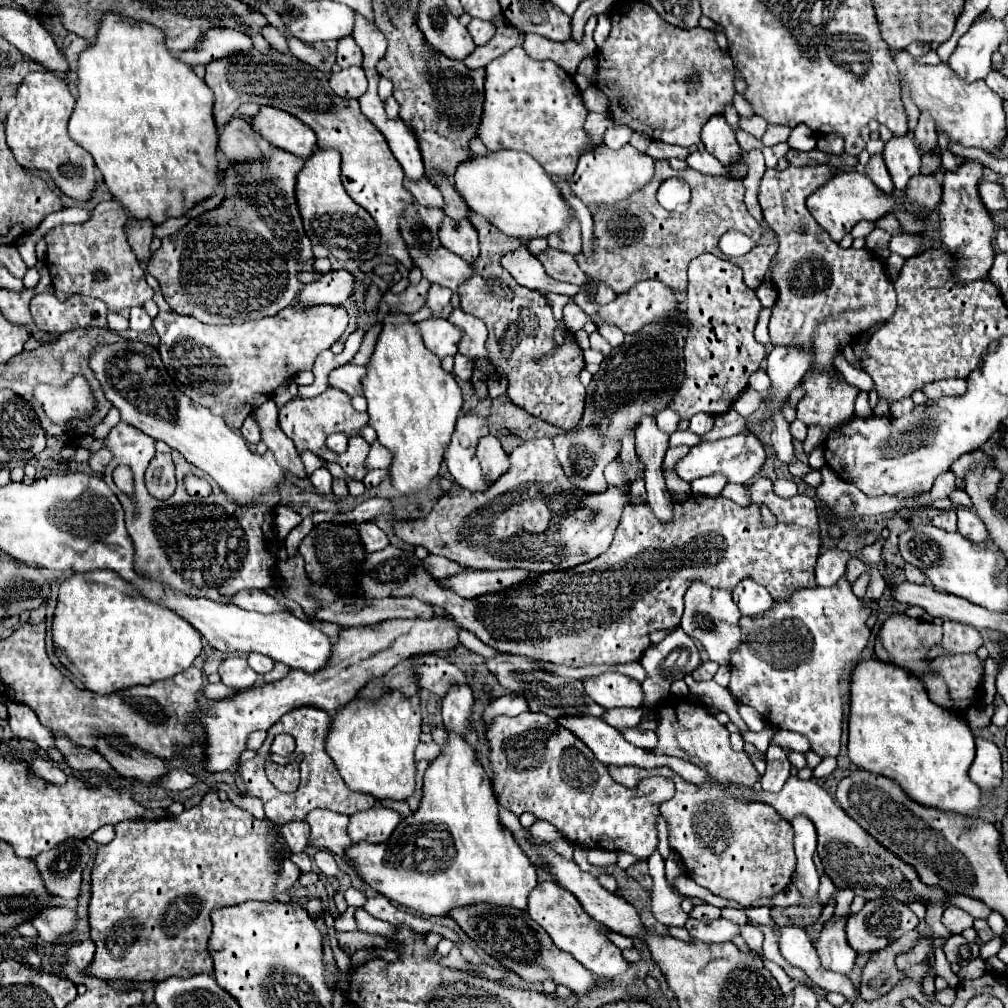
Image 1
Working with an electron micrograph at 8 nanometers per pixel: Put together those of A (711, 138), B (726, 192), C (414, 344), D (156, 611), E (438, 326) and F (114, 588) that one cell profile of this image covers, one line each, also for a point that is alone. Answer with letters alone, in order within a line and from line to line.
A
B
C
D F
E

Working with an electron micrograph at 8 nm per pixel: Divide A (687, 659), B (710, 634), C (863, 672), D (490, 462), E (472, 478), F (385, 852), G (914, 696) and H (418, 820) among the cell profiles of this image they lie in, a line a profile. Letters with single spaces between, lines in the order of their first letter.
A
B
C G
D
E
F H

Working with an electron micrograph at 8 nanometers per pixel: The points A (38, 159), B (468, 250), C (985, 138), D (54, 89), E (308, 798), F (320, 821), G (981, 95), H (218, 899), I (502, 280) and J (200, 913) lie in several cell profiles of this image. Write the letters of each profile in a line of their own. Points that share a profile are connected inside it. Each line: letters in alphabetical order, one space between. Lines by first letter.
A D
B
C G
E
F
H J
I

